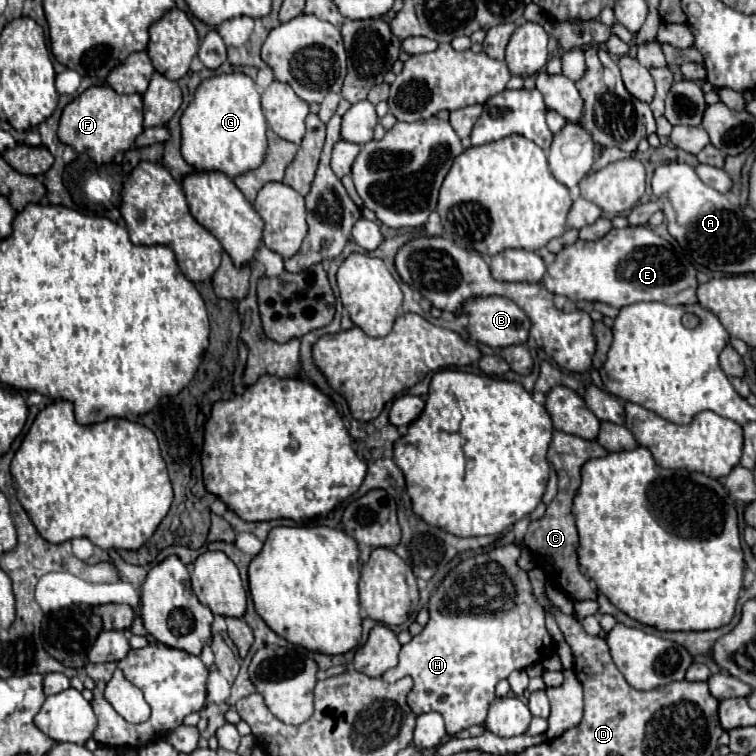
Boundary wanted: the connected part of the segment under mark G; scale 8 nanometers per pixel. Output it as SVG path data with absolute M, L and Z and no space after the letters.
M221 74L203 80L181 116L181 136L181 154L197 172L223 172L229 178L237 178L249 170L257 170L267 152L267 122L261 112L255 82L245 74Z

